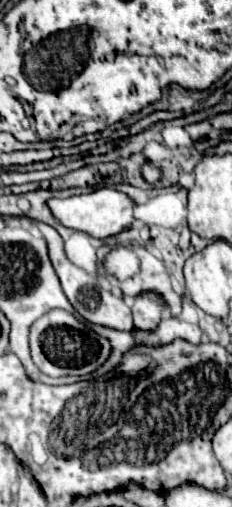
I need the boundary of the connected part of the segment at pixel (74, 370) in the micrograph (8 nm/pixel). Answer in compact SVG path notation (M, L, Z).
M50 310L30 326L30 352L34 364L48 376L86 376L96 372L112 354L106 338L94 334L82 320L66 310Z

